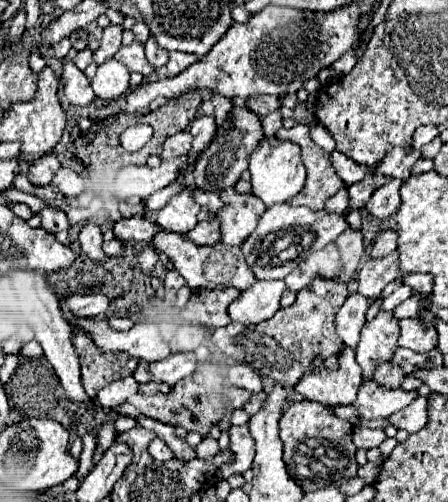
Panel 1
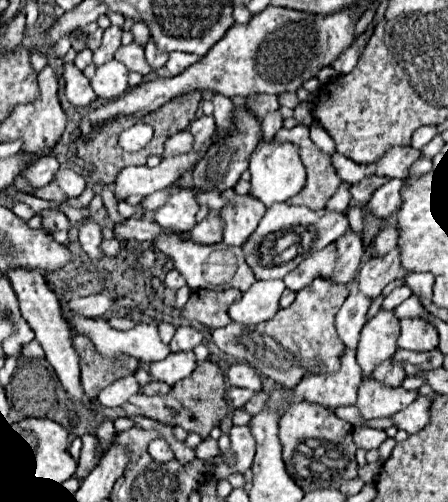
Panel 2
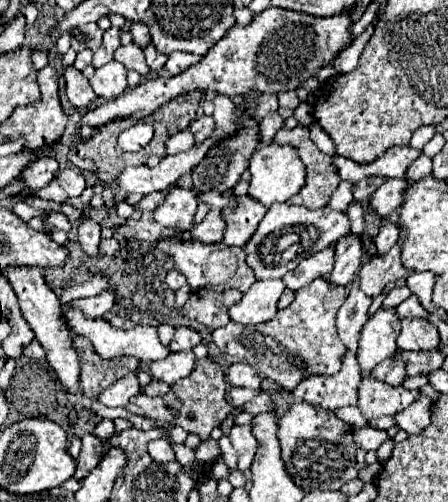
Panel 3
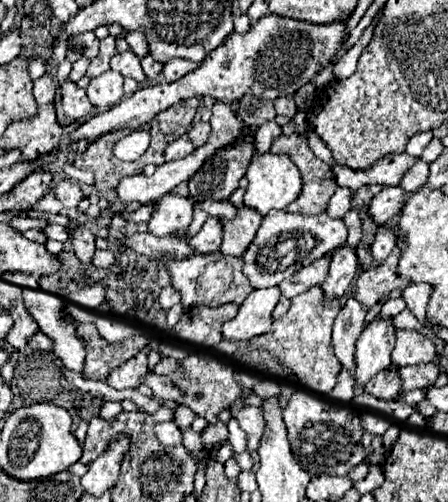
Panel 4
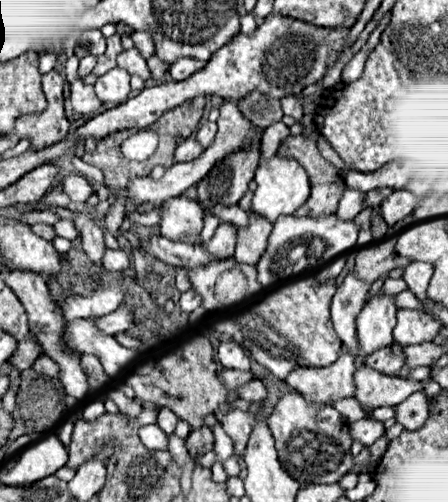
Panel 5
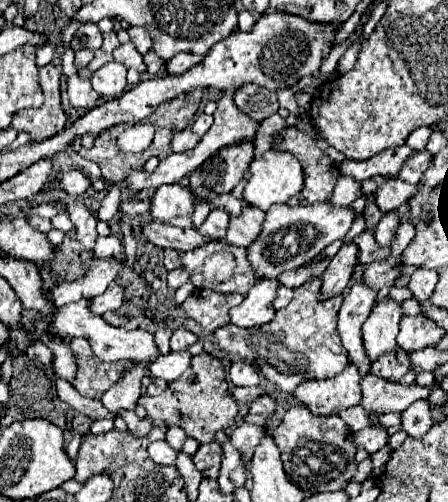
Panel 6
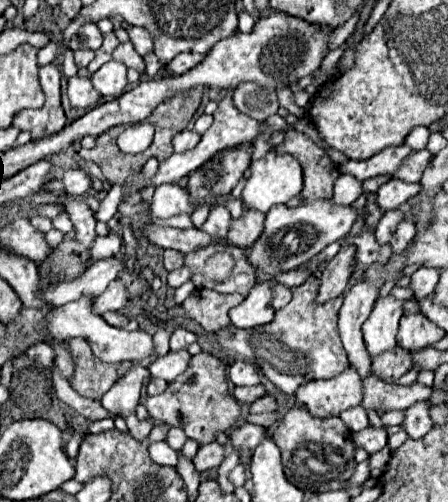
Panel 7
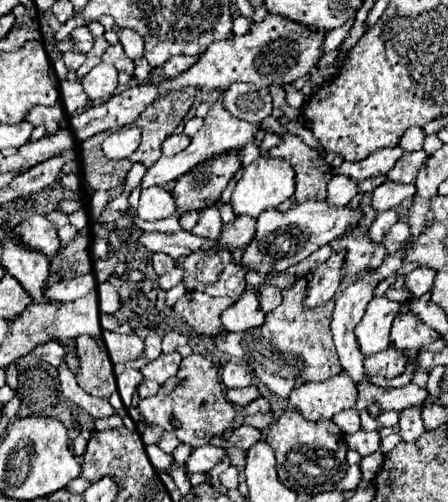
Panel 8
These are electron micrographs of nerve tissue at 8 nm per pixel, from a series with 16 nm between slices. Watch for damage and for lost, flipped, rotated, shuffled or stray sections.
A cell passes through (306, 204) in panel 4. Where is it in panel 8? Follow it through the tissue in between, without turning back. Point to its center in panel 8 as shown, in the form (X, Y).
(313, 176)

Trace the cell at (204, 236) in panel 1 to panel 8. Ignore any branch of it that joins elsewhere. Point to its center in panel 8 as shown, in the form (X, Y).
(209, 226)

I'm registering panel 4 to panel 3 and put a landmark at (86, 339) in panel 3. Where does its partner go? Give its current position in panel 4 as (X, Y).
(92, 325)

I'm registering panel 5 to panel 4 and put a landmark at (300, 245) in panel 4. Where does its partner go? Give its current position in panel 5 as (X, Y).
(310, 251)

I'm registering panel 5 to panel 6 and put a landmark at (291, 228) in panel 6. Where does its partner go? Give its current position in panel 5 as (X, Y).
(298, 241)

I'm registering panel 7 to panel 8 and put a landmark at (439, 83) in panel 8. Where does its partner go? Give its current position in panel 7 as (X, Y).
(441, 82)

